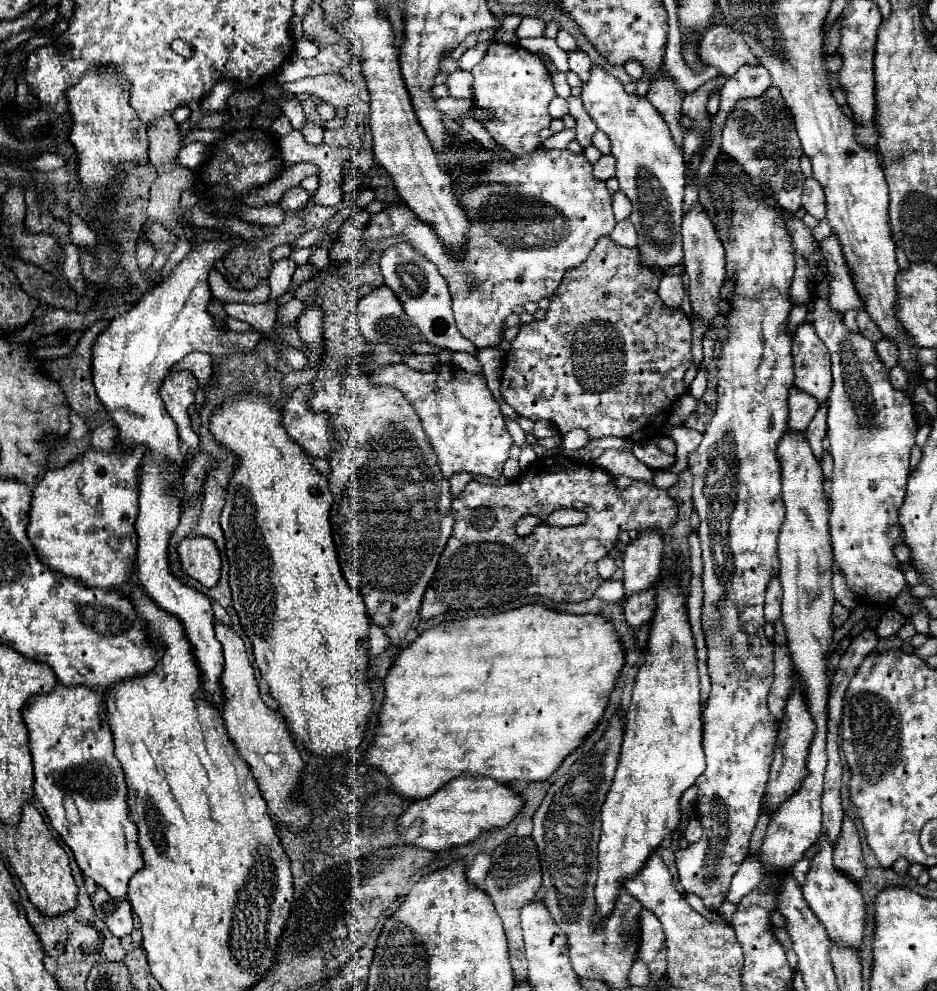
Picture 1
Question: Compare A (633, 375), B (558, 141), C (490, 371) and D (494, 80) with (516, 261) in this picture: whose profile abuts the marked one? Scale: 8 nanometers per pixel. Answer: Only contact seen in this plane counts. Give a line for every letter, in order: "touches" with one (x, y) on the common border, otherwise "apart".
A: touches (577, 266)
B: touches (552, 149)
C: touches (488, 346)
D: touches (528, 153)

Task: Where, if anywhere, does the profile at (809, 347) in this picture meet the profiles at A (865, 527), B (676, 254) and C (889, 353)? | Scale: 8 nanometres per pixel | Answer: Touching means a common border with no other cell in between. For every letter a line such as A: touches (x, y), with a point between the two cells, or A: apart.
A: touches (829, 353)
B: apart
C: apart

